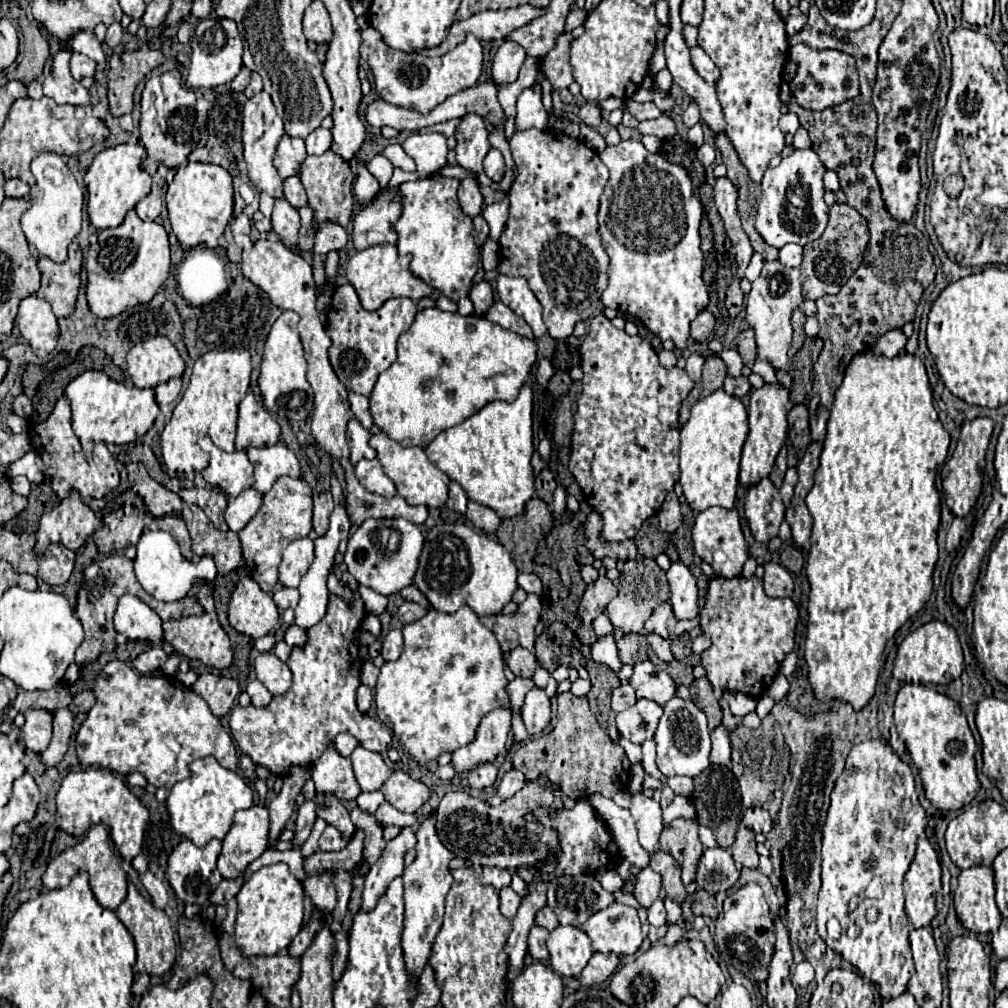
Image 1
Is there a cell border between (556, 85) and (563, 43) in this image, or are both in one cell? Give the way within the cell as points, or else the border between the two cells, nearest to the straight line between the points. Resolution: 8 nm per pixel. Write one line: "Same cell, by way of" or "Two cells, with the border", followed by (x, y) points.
Same cell, by way of (564, 77)

